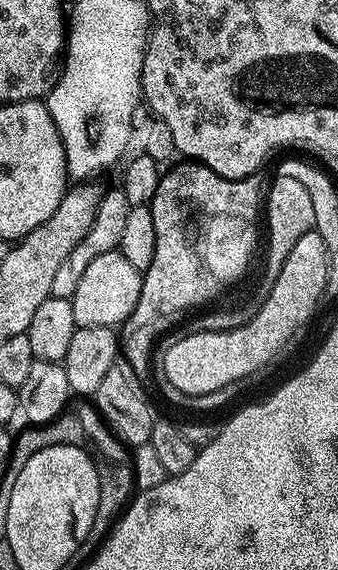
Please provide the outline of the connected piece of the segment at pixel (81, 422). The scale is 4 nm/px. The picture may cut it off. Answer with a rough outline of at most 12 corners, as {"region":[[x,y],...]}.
{"region":[[94,403],[67,420],[91,440],[99,475],[94,535],[106,537],[136,491],[132,453]]}

